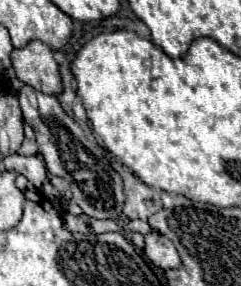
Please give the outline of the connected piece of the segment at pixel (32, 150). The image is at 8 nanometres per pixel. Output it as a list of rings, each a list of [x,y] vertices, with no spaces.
[[[24,124],[24,142],[22,142],[20,154],[22,156],[34,156],[34,154],[38,154],[38,148],[36,148],[36,142],[34,142],[34,132],[32,132],[32,128],[28,124]]]

